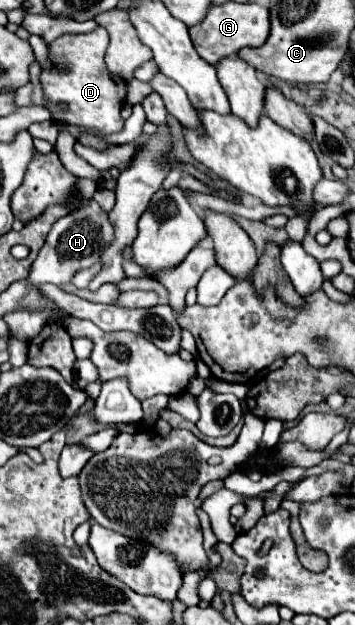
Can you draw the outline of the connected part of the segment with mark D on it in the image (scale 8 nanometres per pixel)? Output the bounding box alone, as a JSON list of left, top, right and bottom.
[41,27,126,135]

